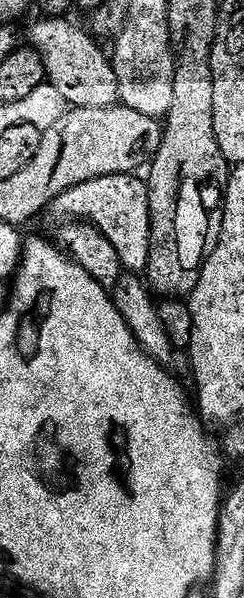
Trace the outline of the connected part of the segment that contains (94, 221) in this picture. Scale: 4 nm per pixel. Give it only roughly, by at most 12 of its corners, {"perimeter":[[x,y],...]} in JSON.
{"perimeter":[[134,174],[85,181],[50,214],[96,227],[131,273],[149,261],[147,184]]}

